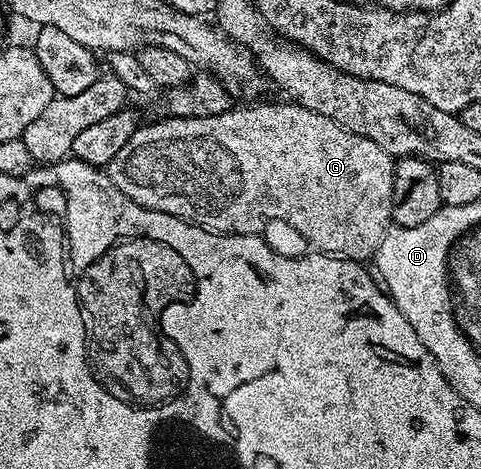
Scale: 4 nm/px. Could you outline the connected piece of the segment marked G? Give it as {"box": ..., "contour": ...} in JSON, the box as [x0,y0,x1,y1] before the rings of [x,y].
{"box":[106,101,396,261],"contour":[[[291,101],[284,103],[258,103],[254,107],[233,106],[227,111],[217,115],[206,117],[190,117],[189,119],[177,119],[164,117],[161,123],[152,123],[149,127],[137,126],[134,137],[122,145],[122,149],[114,156],[106,168],[110,181],[130,197],[138,205],[146,209],[154,209],[162,213],[170,213],[170,217],[178,217],[187,223],[193,223],[207,231],[213,231],[215,235],[243,235],[256,237],[261,234],[267,219],[277,219],[288,227],[293,227],[308,243],[313,243],[317,252],[325,255],[335,255],[341,259],[354,259],[368,261],[375,256],[376,251],[382,245],[389,226],[392,223],[392,194],[394,193],[394,169],[396,168],[393,156],[388,155],[382,145],[374,145],[361,135],[350,133],[342,125],[330,121],[330,117],[322,117],[322,113],[314,113],[305,107],[299,107]]]}

